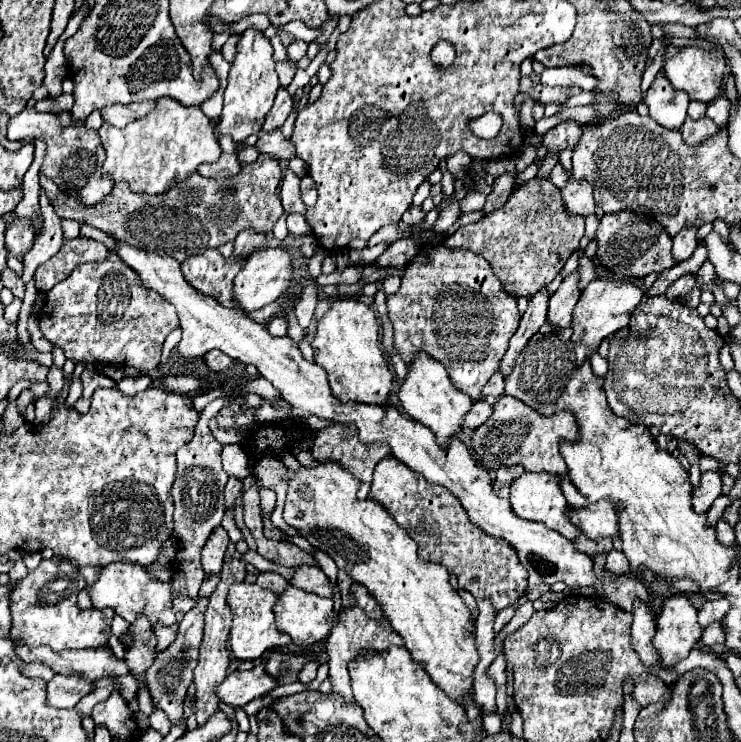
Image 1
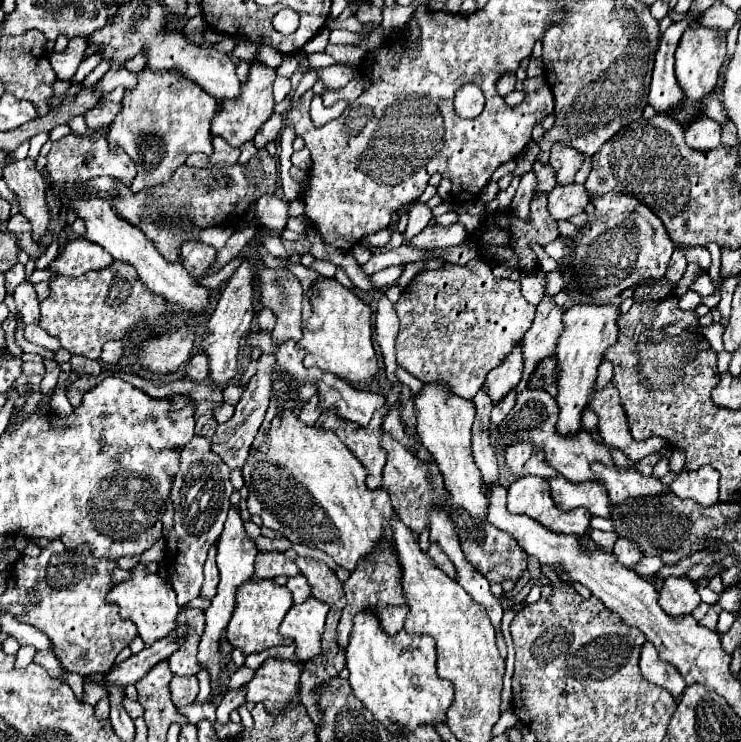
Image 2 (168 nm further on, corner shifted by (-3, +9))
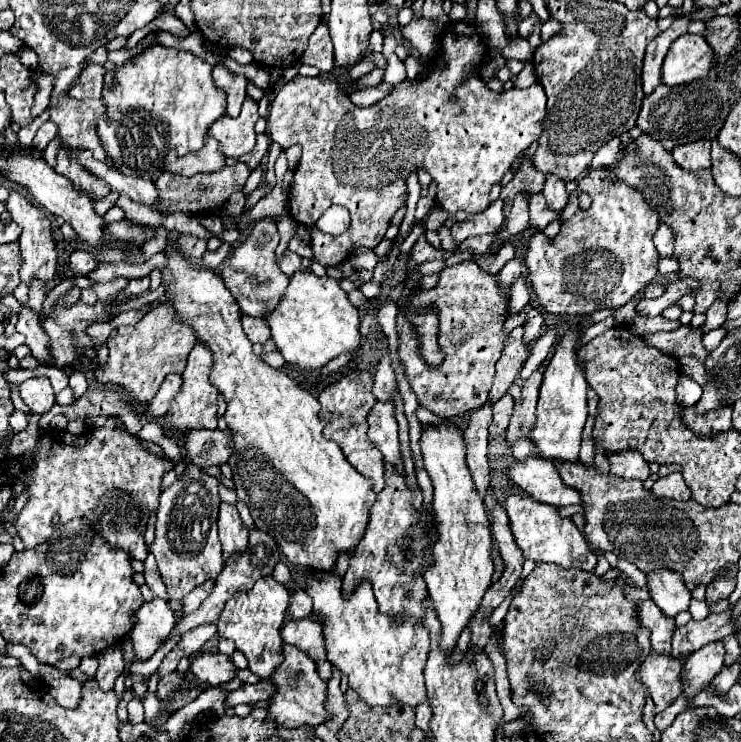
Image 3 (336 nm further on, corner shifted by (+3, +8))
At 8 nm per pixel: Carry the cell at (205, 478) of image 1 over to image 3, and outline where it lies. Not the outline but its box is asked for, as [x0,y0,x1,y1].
[151,462,223,600]

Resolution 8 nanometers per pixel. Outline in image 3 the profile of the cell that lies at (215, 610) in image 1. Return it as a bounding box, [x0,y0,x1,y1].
[219,504,249,562]

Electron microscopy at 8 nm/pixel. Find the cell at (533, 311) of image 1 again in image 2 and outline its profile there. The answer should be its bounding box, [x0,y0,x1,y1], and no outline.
[483,343,523,405]

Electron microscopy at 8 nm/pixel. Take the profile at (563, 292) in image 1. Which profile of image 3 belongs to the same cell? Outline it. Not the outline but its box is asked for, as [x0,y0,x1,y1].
[489,326,531,402]

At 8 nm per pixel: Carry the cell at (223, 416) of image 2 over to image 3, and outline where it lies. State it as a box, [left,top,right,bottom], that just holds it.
[165,340,219,434]

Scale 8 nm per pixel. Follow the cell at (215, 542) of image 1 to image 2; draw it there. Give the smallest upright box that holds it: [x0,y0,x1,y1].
[199,545,219,599]

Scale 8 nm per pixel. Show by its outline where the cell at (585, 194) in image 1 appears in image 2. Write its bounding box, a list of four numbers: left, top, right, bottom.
[547,183,587,221]

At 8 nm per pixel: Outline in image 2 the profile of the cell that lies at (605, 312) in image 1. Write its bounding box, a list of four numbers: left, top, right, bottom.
[555,305,617,435]

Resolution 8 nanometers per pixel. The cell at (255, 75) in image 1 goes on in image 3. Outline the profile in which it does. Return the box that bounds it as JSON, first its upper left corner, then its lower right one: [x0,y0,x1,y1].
[209,98,259,156]

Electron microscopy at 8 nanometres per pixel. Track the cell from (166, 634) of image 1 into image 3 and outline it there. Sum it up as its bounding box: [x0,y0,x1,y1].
[191,652,235,686]

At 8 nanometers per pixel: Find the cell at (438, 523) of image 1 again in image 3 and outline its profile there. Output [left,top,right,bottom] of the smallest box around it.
[367,402,405,476]

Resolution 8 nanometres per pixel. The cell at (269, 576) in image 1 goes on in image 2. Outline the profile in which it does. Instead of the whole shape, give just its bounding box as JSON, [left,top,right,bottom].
[287,575,311,605]

